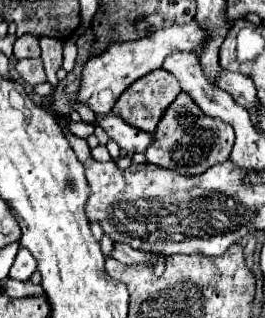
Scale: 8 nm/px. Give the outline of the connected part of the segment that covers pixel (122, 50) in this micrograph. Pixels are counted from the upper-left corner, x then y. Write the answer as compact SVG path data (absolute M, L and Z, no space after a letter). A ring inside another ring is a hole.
M192 19L186 25L178 27L168 27L162 31L156 31L154 35L140 39L140 41L130 41L130 43L112 43L104 53L90 57L88 63L82 69L80 77L80 89L72 97L72 103L82 103L88 109L92 109L96 115L108 115L118 101L118 97L140 77L148 75L154 69L162 67L162 61L170 51L174 49L200 49L204 43L206 35L198 27L198 23Z

